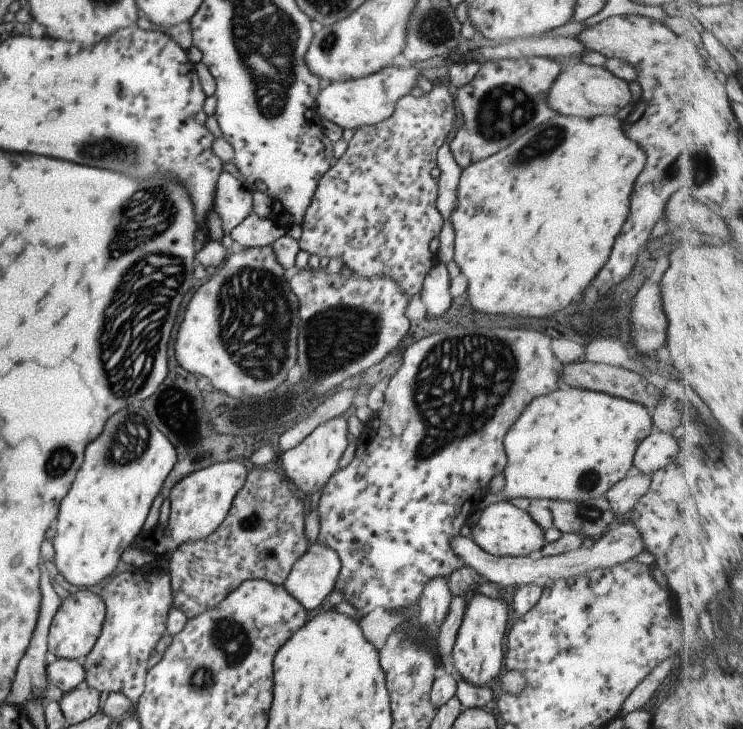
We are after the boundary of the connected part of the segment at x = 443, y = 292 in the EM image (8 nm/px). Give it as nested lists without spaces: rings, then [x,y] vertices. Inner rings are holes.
[[[436,260],[434,266],[426,275],[422,290],[419,292],[419,294],[422,294],[424,304],[426,304],[428,318],[444,316],[453,303],[450,294],[450,281],[446,264]]]

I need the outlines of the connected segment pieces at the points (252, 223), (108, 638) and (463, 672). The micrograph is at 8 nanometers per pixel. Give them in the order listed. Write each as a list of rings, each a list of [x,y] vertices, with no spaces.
[[[250,213],[236,228],[230,232],[233,242],[242,244],[244,248],[254,248],[258,246],[270,246],[278,238],[282,238],[286,233],[286,228],[274,223],[271,219],[263,219]]]
[[[155,565],[135,568],[132,572],[122,572],[118,576],[114,575],[114,578],[102,588],[101,599],[106,605],[106,616],[94,648],[90,650],[88,656],[82,659],[82,668],[86,670],[84,683],[98,690],[100,694],[102,692],[122,692],[135,704],[146,688],[150,654],[155,653],[156,644],[166,634],[166,618],[168,618],[168,612],[173,608],[172,600],[174,600],[170,575],[162,574],[160,570],[156,572]]]
[[[478,593],[474,594],[466,604],[466,610],[464,610],[464,616],[462,616],[452,649],[452,670],[464,682],[470,682],[474,686],[485,686],[489,682],[498,680],[498,676],[502,674],[502,666],[504,666],[502,642],[506,636],[511,609],[506,603],[507,599],[504,596],[491,598]]]

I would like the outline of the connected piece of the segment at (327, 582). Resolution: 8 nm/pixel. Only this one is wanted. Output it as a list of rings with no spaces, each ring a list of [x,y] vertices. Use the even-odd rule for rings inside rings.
[[[316,541],[294,564],[283,585],[309,614],[314,614],[334,590],[338,572],[338,554]]]

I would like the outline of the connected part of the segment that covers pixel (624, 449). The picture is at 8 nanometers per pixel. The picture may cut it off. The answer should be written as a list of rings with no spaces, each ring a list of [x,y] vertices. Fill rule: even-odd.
[[[562,386],[554,392],[536,397],[504,437],[507,462],[504,467],[506,486],[498,492],[488,492],[480,509],[498,500],[532,498],[532,500],[564,500],[580,502],[605,496],[632,468],[638,445],[654,430],[647,410],[632,400],[578,387]]]

